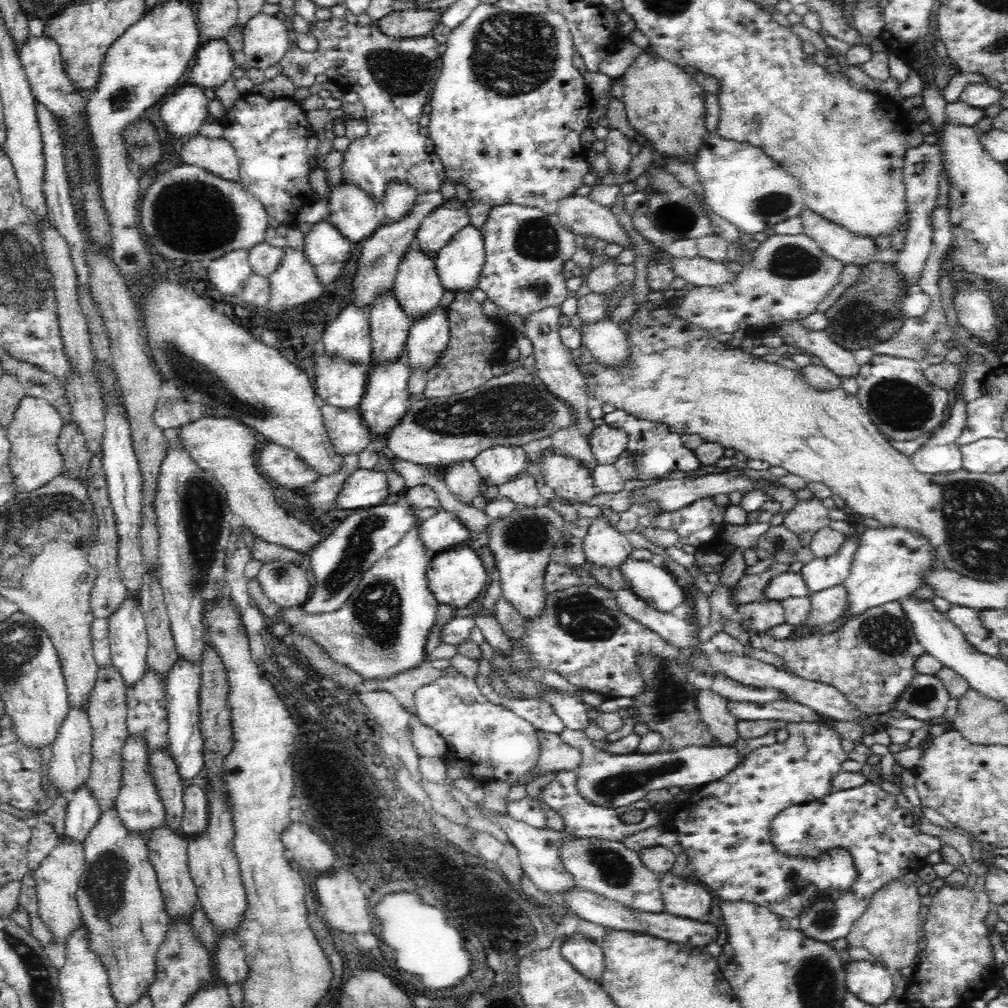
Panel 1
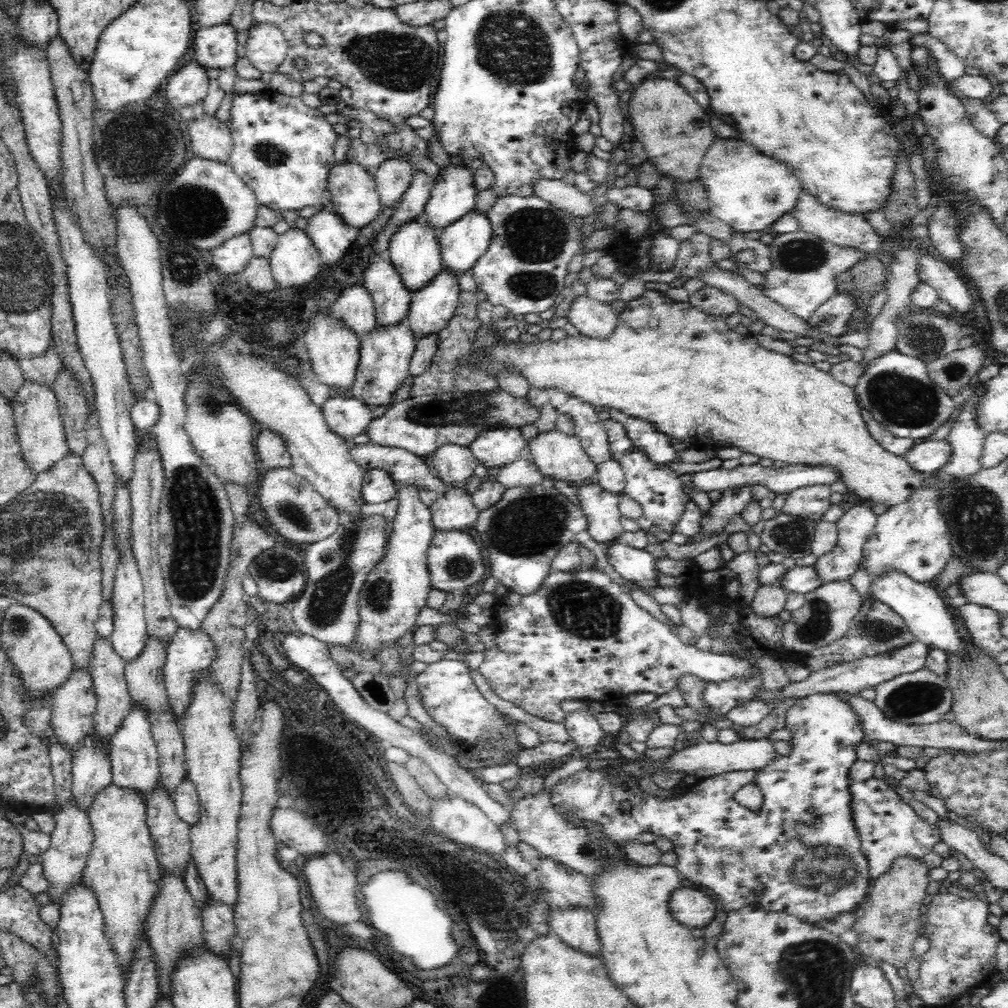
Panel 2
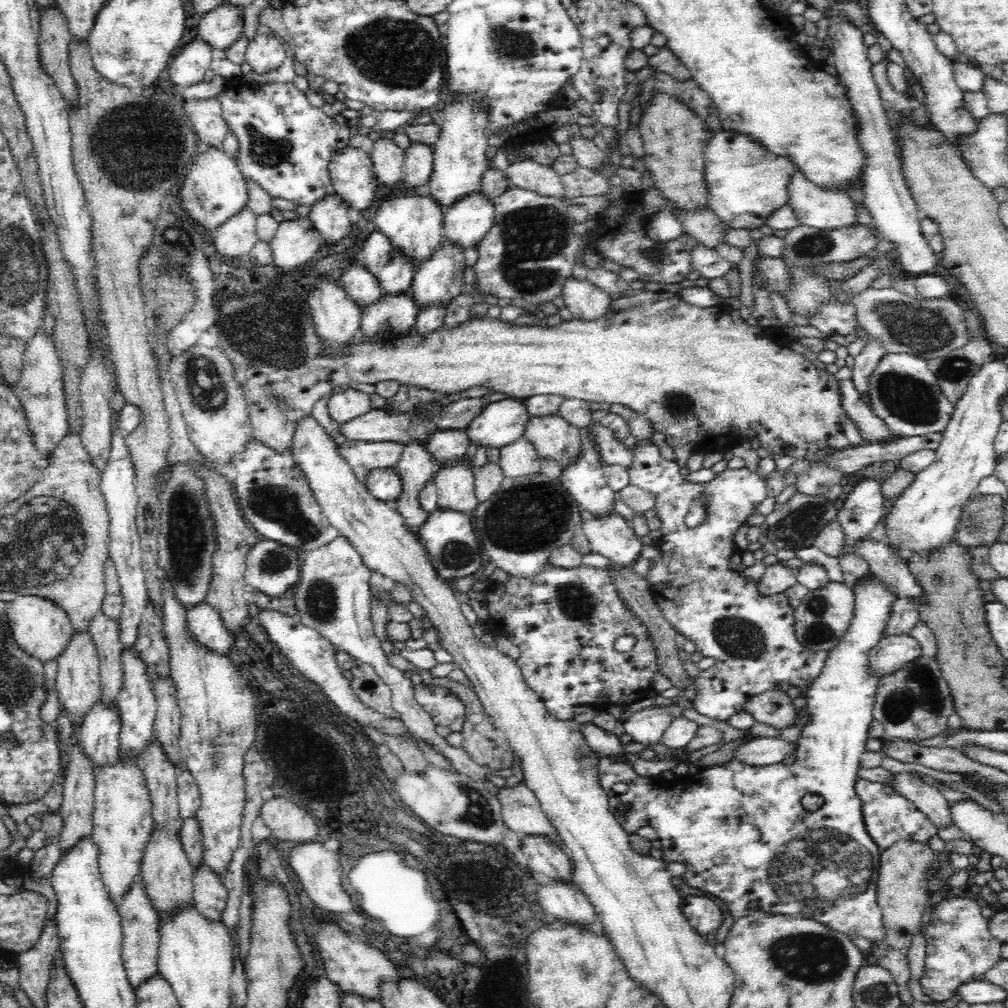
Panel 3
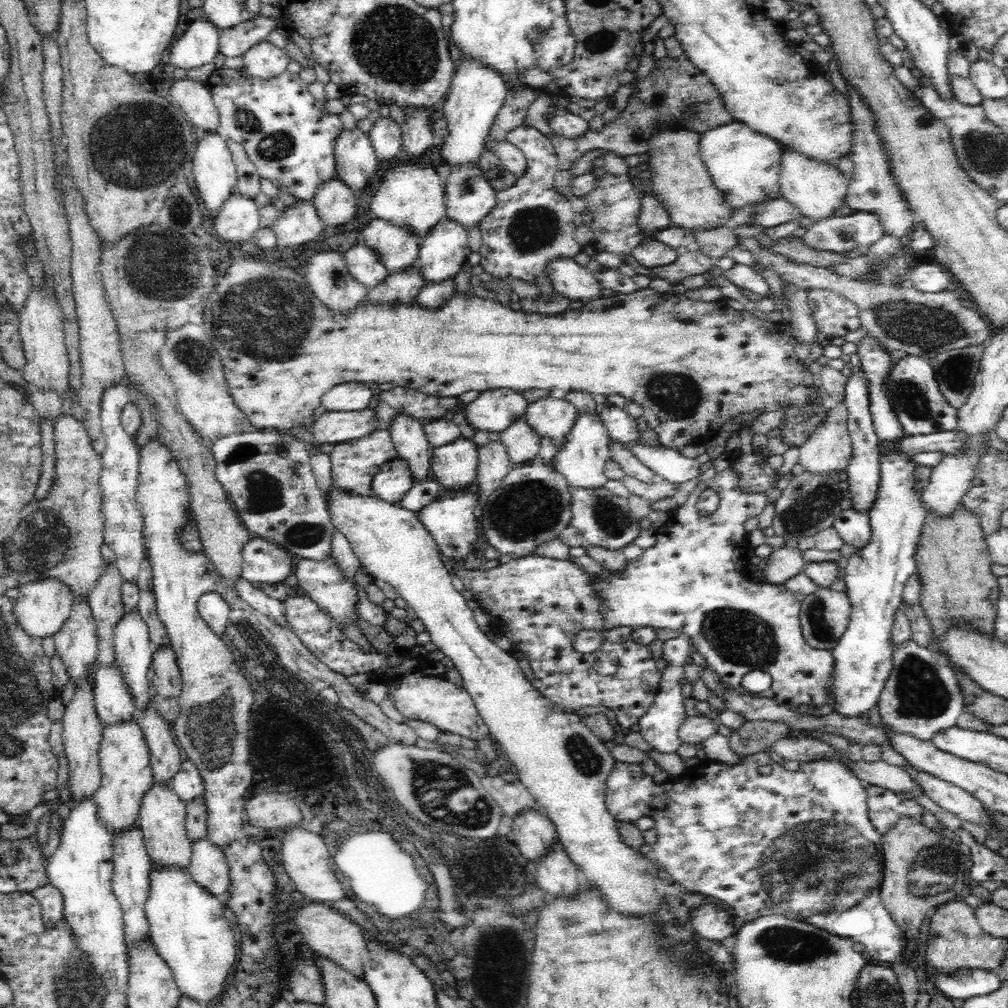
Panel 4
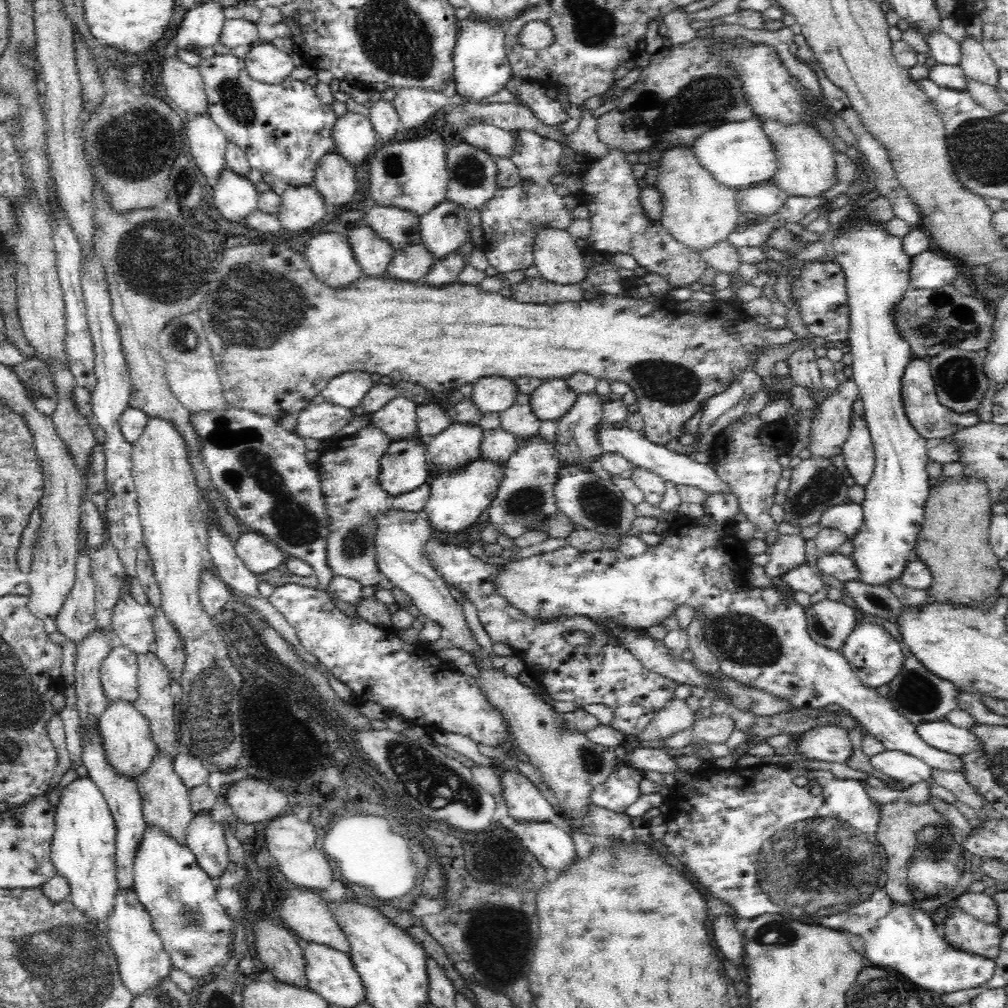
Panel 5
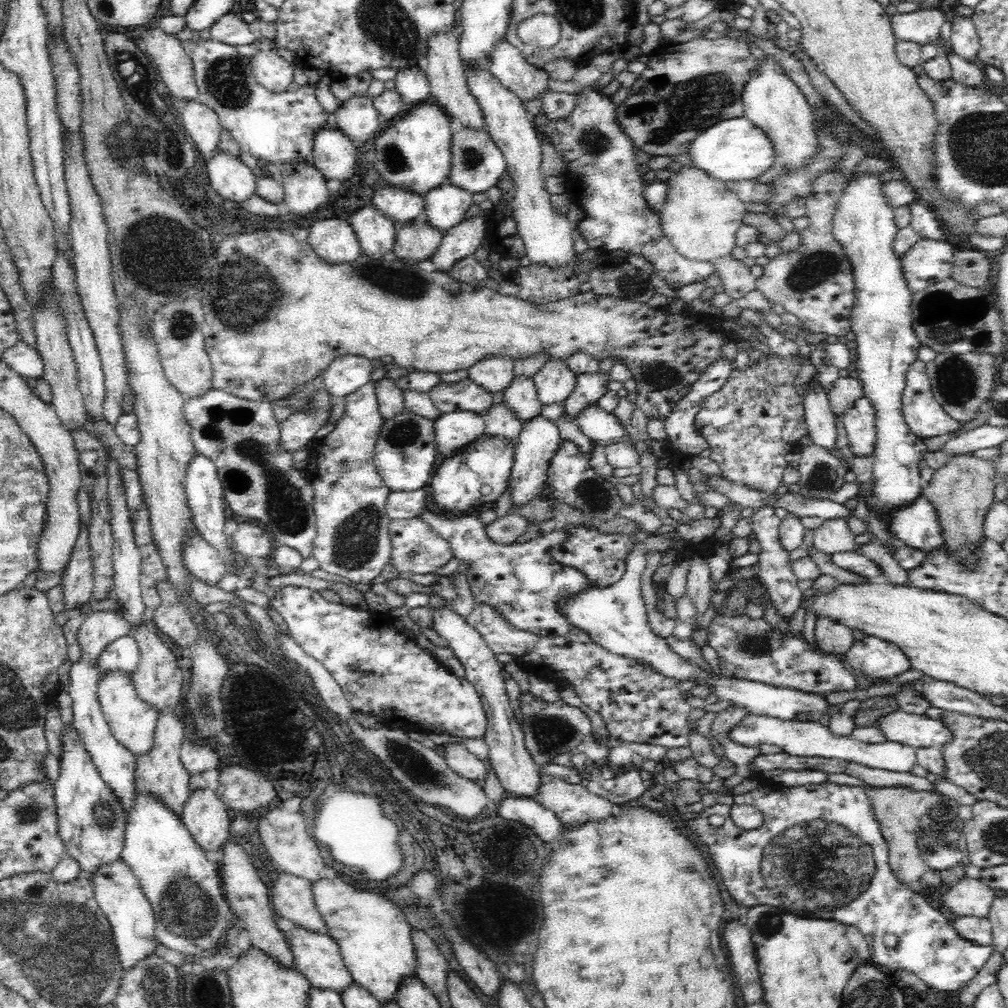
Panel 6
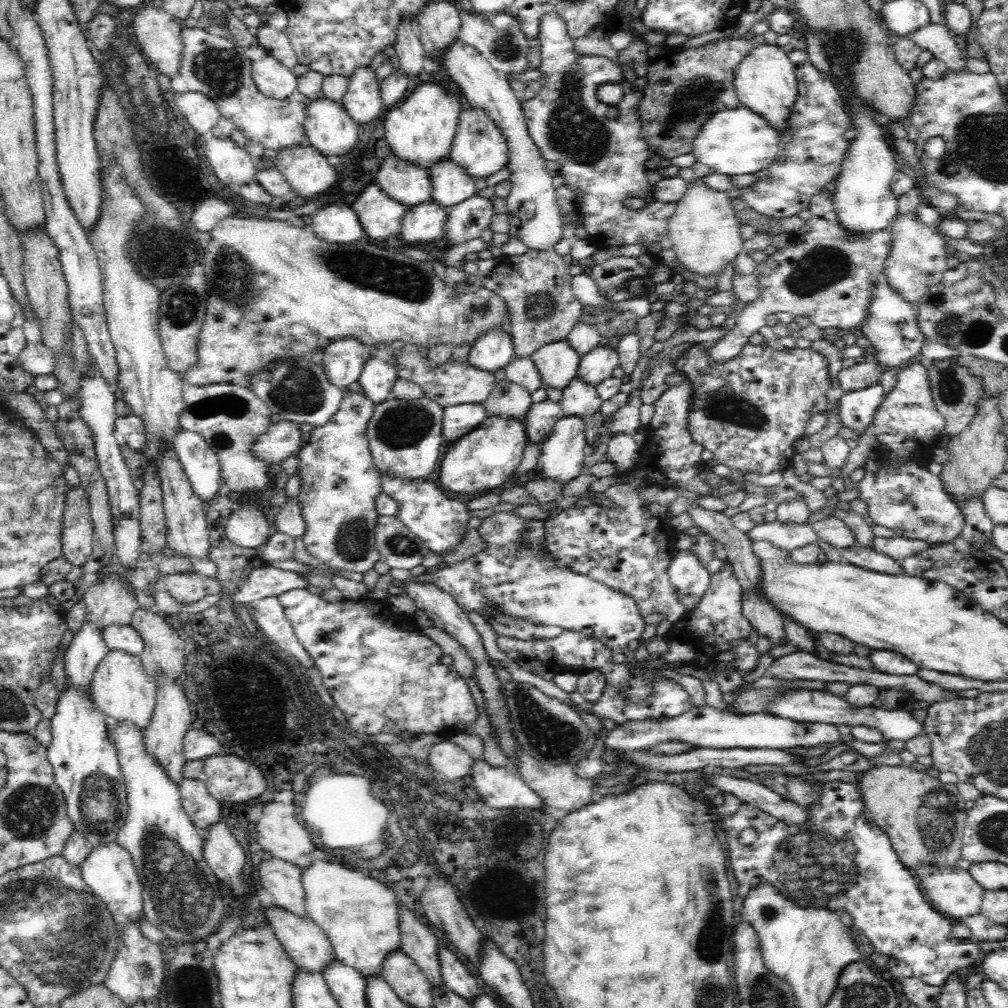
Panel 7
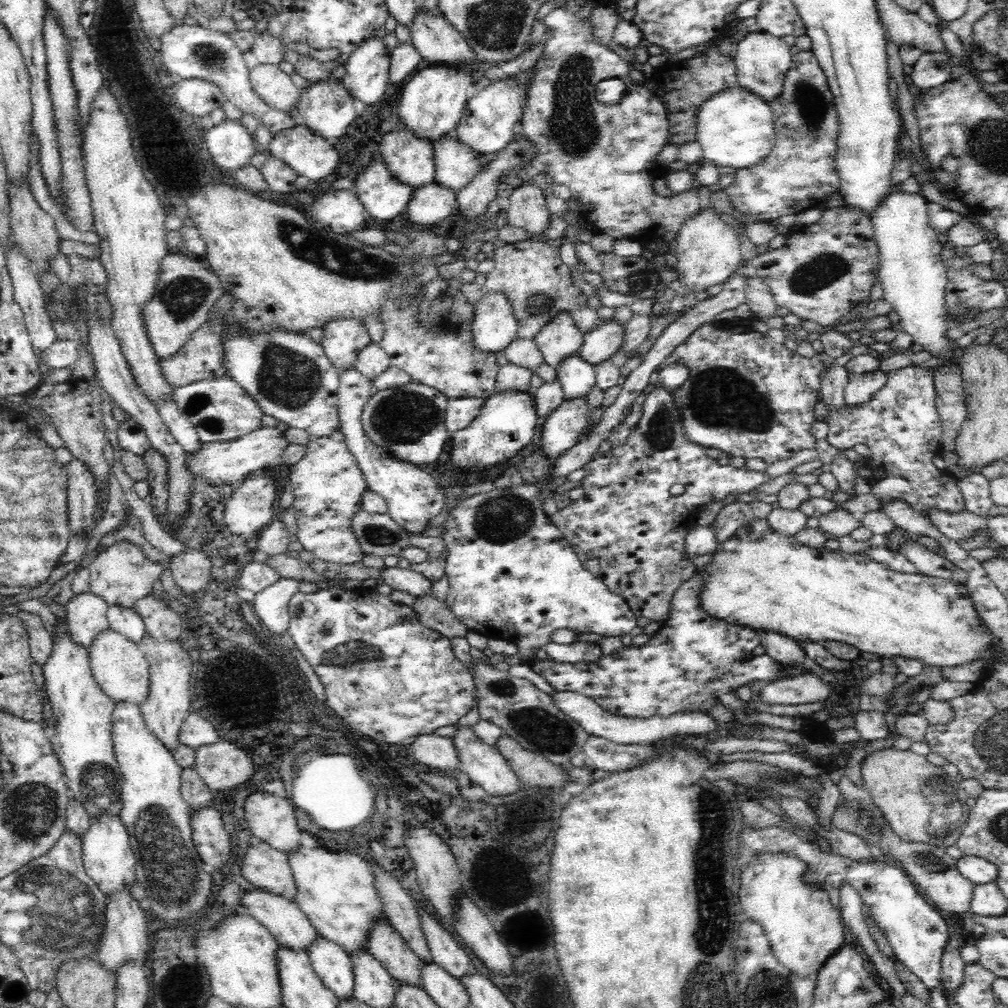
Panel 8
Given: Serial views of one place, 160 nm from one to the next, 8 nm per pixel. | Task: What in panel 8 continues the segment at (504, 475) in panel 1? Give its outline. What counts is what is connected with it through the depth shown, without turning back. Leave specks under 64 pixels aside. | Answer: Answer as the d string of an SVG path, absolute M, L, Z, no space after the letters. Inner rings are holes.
M485 292L474 308L471 323L474 344L482 353L496 354L517 337L517 320L505 294Z

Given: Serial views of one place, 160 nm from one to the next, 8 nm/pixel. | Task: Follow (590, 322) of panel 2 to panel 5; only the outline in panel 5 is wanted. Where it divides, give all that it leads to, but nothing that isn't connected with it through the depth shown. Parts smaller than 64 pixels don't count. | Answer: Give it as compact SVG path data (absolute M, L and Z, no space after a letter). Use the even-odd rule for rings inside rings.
M544 226L536 234L534 246L535 265L539 275L549 282L562 286L580 284L587 278L584 265L585 251L576 246L567 230L549 229Z

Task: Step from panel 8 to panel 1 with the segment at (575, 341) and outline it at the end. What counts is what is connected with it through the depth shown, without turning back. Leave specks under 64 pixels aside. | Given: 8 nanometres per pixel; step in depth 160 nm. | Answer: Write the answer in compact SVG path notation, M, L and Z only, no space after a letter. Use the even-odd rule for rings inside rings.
M547 448L541 460L541 475L556 496L584 504L596 496L593 473L582 462Z

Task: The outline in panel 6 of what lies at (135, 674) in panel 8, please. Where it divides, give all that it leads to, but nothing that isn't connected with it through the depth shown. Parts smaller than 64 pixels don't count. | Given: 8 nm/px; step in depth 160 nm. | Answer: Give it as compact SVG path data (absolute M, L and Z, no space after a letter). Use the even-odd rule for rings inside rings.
M110 672L102 676L97 684L97 695L103 716L114 734L114 739L137 757L150 754L155 747L155 727L160 713L154 706L149 706L148 703L139 699L132 677L126 677L120 672Z

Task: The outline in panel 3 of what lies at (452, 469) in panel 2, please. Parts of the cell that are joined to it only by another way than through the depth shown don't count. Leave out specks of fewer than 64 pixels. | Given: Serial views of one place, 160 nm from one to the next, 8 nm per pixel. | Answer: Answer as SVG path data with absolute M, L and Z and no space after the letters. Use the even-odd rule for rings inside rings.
M448 429L432 433L424 445L434 456L438 468L460 460L470 444L465 430Z

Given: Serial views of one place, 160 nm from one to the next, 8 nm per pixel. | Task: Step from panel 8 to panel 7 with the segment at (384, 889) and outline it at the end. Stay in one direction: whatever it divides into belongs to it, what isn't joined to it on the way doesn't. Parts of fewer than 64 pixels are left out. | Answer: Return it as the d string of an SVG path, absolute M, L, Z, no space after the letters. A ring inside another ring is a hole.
M399 902L399 929L402 949L422 969L432 986L444 983L439 965L439 940L428 924Z

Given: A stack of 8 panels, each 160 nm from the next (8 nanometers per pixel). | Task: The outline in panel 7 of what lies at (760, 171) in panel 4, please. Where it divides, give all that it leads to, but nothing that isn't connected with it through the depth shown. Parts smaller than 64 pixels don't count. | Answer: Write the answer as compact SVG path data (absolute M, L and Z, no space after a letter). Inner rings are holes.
M740 104L735 109L724 109L708 117L695 136L692 153L696 162L708 165L714 173L735 177L756 174L768 168L779 153L778 131L764 117Z

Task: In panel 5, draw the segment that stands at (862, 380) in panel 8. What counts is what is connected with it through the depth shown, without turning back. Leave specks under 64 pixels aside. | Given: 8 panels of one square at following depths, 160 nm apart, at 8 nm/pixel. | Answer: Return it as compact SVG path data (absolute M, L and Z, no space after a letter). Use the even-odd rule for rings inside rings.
M861 398L854 401L851 427L841 453L849 476L855 479L856 484L865 487L873 475L875 450Z

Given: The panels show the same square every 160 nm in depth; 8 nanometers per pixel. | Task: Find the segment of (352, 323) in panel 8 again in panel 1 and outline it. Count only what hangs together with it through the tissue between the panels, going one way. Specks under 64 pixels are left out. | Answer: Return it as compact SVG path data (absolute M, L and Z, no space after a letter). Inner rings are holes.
M326 403L320 408L320 412L328 438L332 441L332 448L336 449L340 457L358 454L371 445L368 425L364 423L358 408L338 409Z

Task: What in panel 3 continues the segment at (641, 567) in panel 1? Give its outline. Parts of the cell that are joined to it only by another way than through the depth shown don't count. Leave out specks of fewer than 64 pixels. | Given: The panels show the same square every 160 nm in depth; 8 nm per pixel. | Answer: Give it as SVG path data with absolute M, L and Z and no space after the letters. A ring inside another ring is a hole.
M614 514L581 522L593 552L598 552L620 568L632 568L642 550L641 538L622 516Z

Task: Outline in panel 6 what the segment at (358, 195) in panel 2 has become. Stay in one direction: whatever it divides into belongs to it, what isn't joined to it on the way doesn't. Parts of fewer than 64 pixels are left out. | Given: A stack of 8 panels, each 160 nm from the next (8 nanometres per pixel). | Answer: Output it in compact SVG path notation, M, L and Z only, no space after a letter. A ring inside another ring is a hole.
M353 94L332 114L332 123L348 138L356 148L364 148L368 141L376 138L382 130L378 109L374 107L373 99L368 96Z

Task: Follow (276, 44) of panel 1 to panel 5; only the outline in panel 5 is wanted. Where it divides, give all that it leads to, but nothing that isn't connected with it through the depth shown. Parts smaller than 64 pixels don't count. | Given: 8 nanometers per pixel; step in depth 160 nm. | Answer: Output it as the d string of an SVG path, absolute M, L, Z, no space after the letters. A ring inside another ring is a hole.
M271 42L252 45L244 60L250 77L264 84L284 82L296 67L291 55Z

